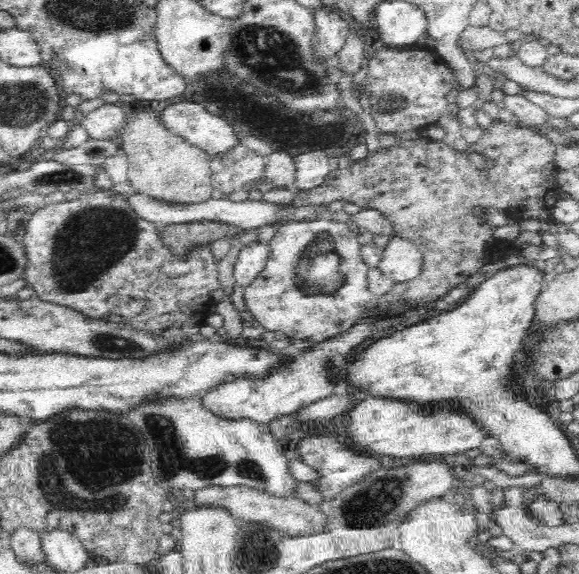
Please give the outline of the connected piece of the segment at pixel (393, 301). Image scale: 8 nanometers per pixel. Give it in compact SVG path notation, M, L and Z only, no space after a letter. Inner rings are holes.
M498 118L484 130L483 135L475 143L460 152L448 146L443 140L427 141L424 138L400 140L394 146L380 149L376 154L362 158L345 170L337 171L330 182L324 182L308 191L296 191L296 197L287 206L288 209L326 207L336 200L344 200L362 209L376 210L389 219L399 238L404 238L418 247L423 253L423 267L420 274L410 282L395 284L390 292L376 296L363 310L364 315L370 313L370 315L394 319L407 311L418 310L432 300L443 298L444 294L456 284L478 273L485 264L494 262L492 252L500 250L501 246L503 253L510 251L510 243L498 240L494 234L496 228L486 222L484 218L486 212L504 210L506 215L513 217L517 222L524 220L551 223L553 221L552 216L555 214L557 203L561 200L559 184L556 183L559 169L555 164L555 153L556 147L529 126L509 125ZM470 152L492 158L495 161L494 168L478 170L468 160Z

